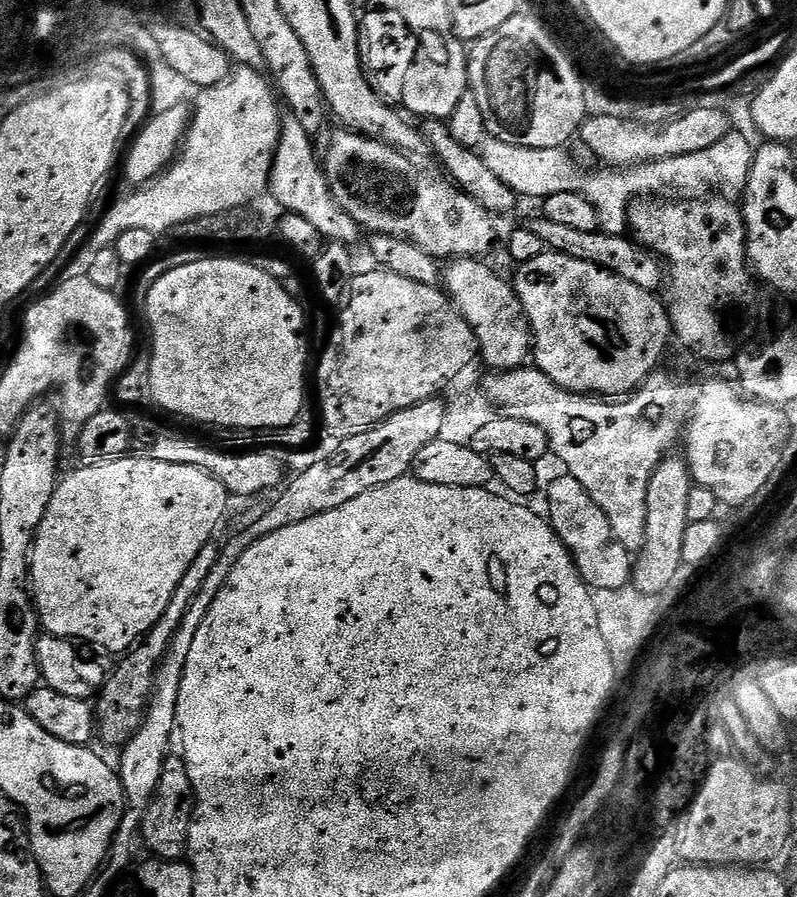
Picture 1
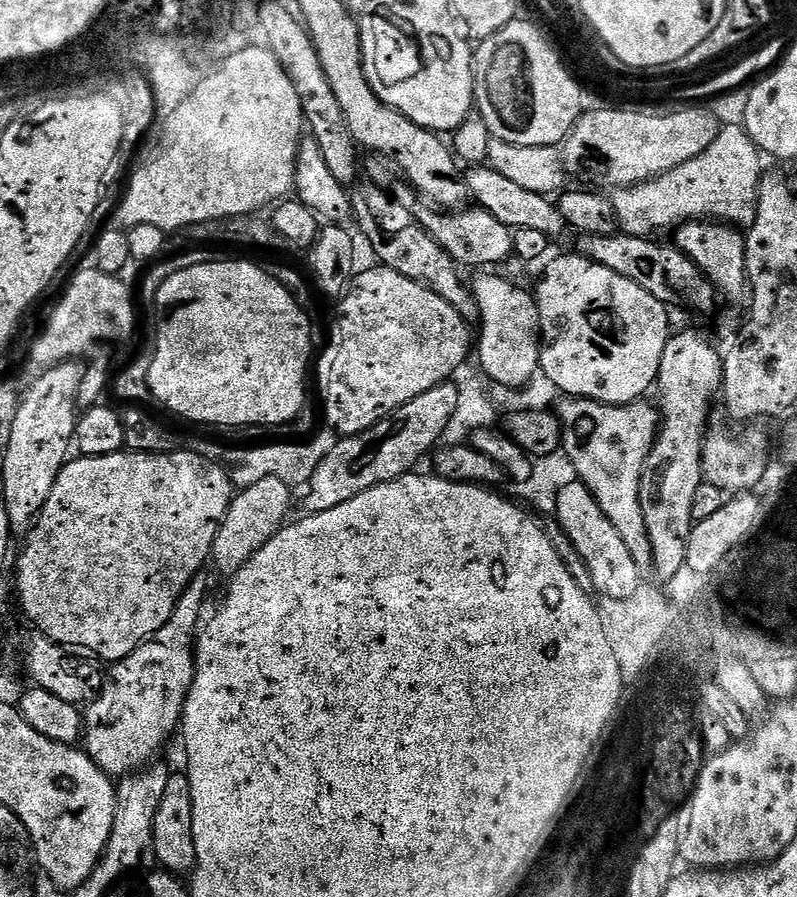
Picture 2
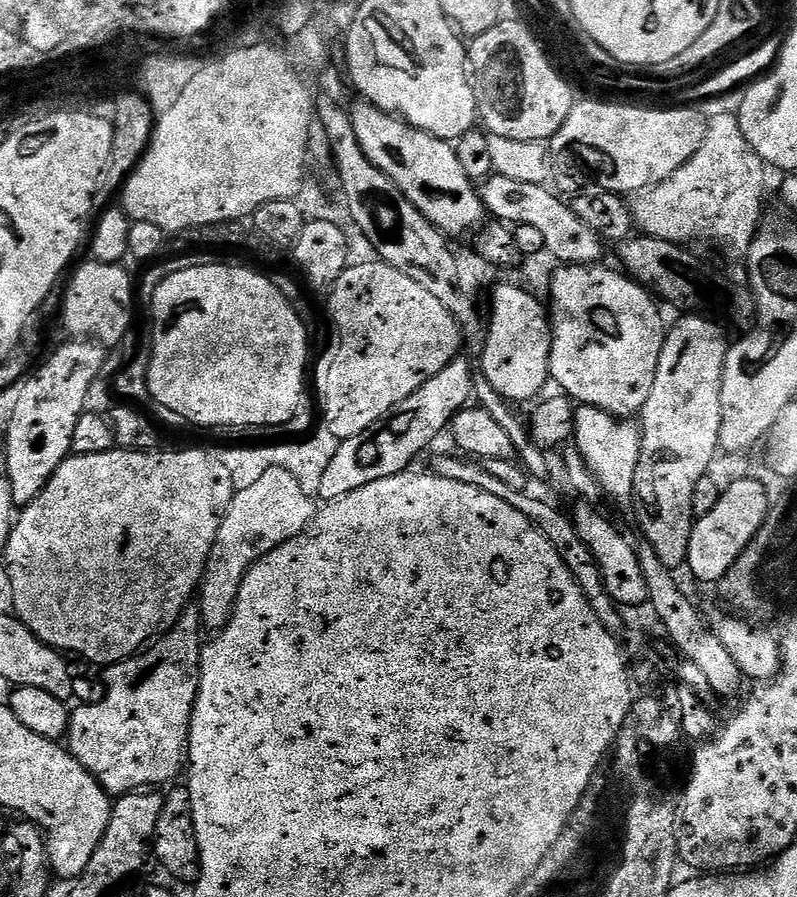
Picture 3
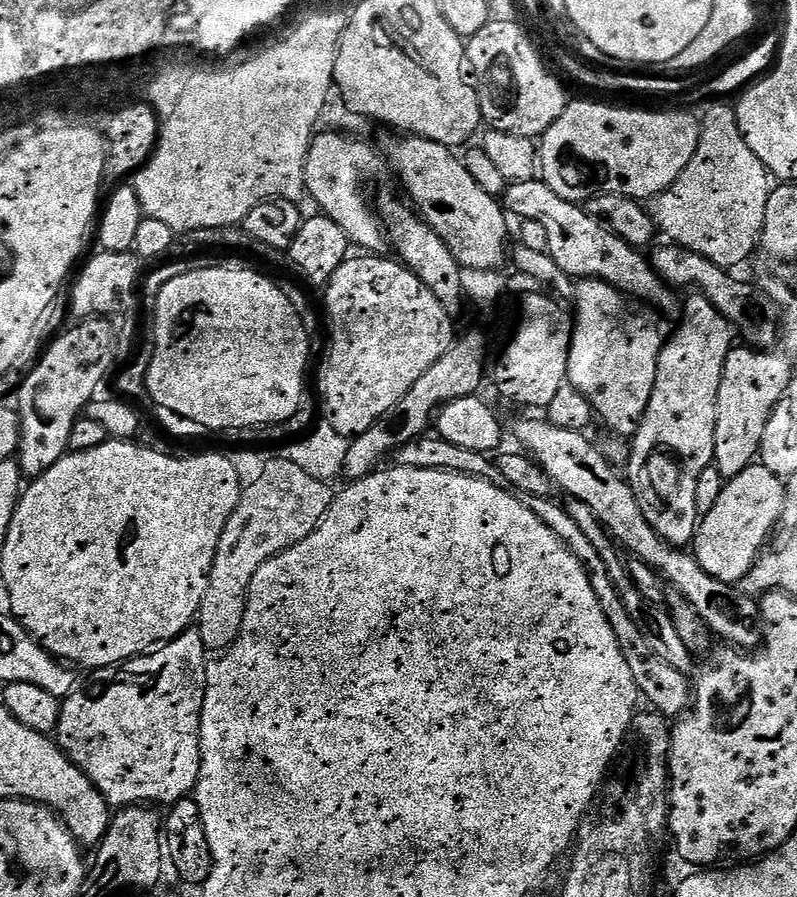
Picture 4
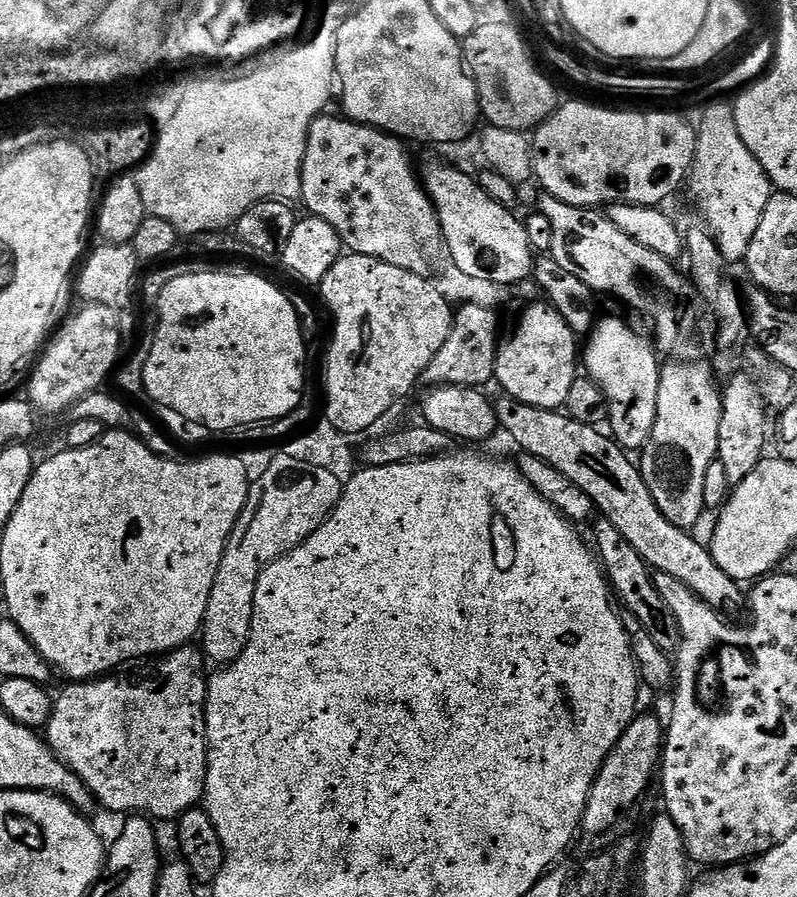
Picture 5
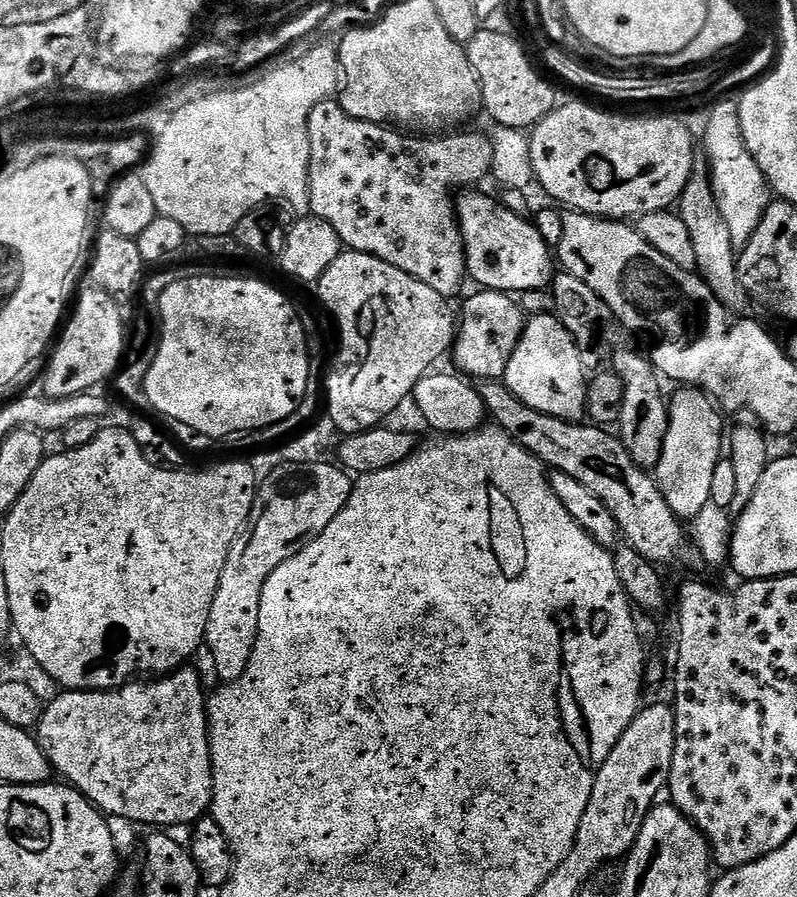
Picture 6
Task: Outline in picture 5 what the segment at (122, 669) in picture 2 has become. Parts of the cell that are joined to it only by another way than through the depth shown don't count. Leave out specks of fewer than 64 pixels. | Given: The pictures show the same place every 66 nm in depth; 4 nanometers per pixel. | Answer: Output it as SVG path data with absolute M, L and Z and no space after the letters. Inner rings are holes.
M185 646L182 648L176 648L173 652L169 652L159 658L153 659L151 662L145 663L143 666L145 668L140 668L137 672L132 672L129 676L120 676L121 674L109 674L103 678L97 678L95 680L89 680L87 682L72 682L67 686L69 688L64 688L58 695L55 697L52 713L48 719L48 726L46 729L46 743L49 748L52 749L52 753L60 759L61 762L69 768L74 774L78 774L78 778L82 778L82 782L88 787L92 792L93 797L97 801L100 800L109 808L112 812L128 812L124 814L139 814L145 818L151 818L153 821L159 822L159 820L172 820L171 822L179 821L180 815L184 812L189 812L192 808L197 807L204 799L204 783L206 782L206 774L208 773L208 731L206 730L206 698L208 697L208 682L210 679L209 673L204 673L204 664L206 665L206 657L199 647L196 646Z

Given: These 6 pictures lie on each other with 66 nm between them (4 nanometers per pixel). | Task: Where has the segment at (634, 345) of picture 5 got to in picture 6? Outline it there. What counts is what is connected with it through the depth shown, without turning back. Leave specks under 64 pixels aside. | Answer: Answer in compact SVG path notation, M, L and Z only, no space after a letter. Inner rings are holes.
M637 352L622 353L614 364L615 371L619 372L624 382L624 401L618 421L618 435L637 466L652 470L655 469L658 458L662 454L662 442L668 425L668 405L666 392L664 396L663 390L660 389L661 377L648 359Z

